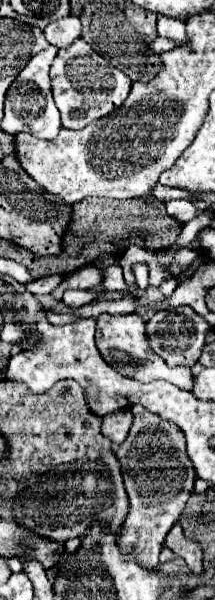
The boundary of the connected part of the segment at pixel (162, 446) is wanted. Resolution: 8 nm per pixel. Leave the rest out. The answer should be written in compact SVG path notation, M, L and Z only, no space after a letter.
M132 405L132 413L134 423L130 433L116 449L130 497L130 515L122 527L122 553L128 555L134 549L140 565L144 565L144 569L154 569L158 567L158 555L166 533L180 519L184 505L194 491L196 471L186 455L186 437L176 423L160 419L142 405Z

